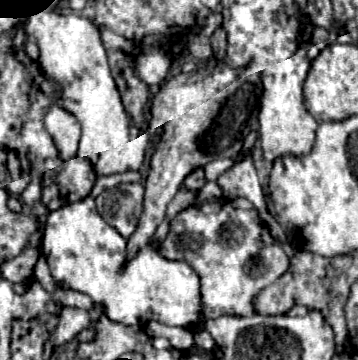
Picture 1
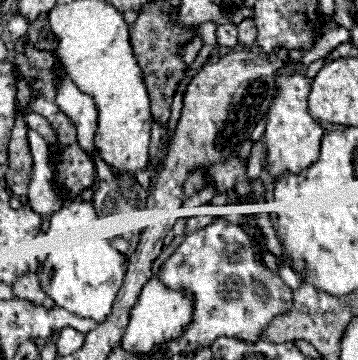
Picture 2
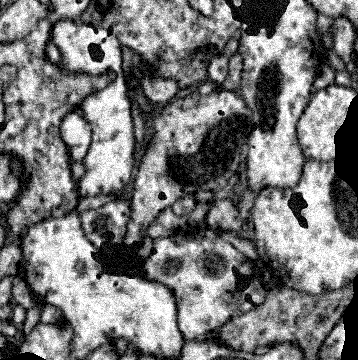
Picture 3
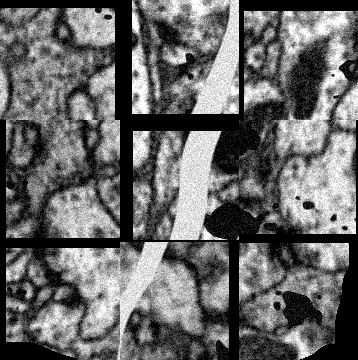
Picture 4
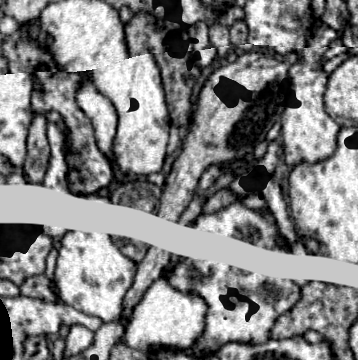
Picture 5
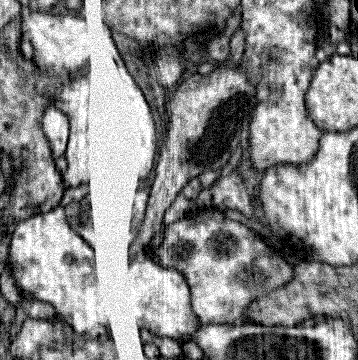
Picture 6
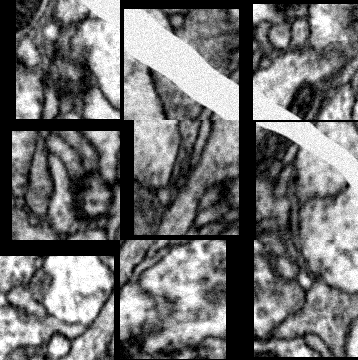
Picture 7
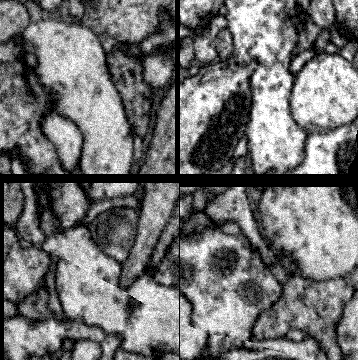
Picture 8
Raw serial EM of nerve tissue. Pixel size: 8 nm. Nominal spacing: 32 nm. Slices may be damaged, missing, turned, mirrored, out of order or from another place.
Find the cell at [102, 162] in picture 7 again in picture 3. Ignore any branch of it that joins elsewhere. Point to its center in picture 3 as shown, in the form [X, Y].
[76, 133]

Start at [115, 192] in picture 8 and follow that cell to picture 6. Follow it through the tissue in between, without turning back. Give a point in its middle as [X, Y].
[65, 44]

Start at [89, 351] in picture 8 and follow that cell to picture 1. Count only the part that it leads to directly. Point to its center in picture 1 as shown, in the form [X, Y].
[73, 320]

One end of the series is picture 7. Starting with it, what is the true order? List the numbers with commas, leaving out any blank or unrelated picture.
7, 2, 5, 8, 1, 6, 3, 4

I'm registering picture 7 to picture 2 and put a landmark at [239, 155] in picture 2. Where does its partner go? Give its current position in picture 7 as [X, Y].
[265, 180]

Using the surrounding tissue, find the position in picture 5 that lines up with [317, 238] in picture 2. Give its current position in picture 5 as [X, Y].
[329, 214]

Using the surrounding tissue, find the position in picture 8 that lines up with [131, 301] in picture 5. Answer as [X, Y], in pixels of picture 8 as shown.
[133, 306]

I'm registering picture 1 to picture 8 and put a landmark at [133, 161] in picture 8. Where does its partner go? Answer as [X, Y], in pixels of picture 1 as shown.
[149, 145]

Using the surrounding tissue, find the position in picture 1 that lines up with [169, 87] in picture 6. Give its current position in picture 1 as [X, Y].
[150, 88]

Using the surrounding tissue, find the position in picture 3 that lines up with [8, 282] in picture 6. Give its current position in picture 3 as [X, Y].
[20, 284]

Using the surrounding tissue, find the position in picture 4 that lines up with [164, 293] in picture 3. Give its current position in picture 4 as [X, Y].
[185, 270]

